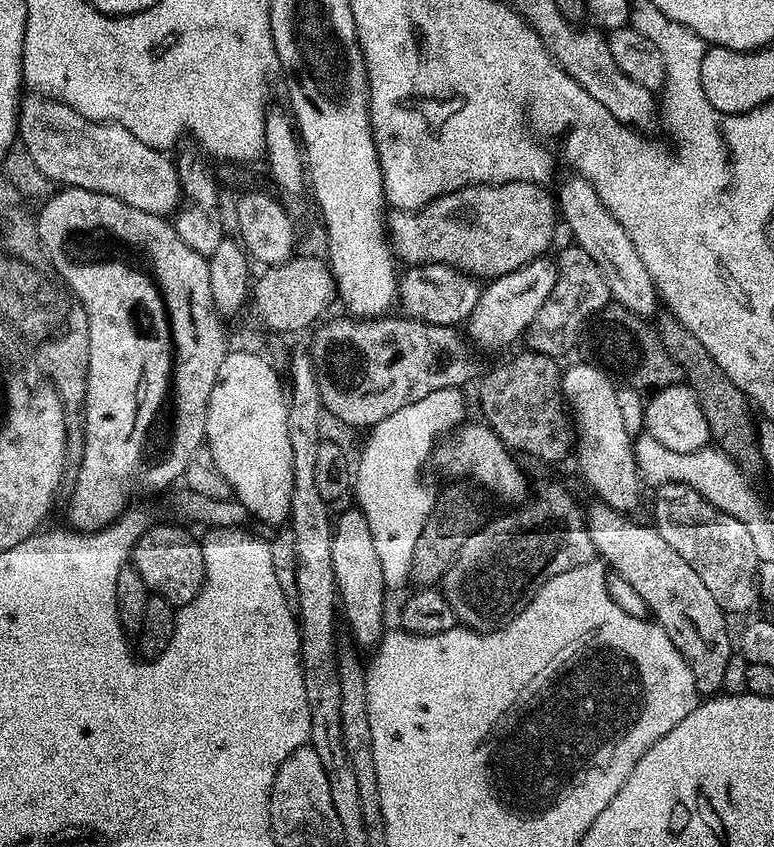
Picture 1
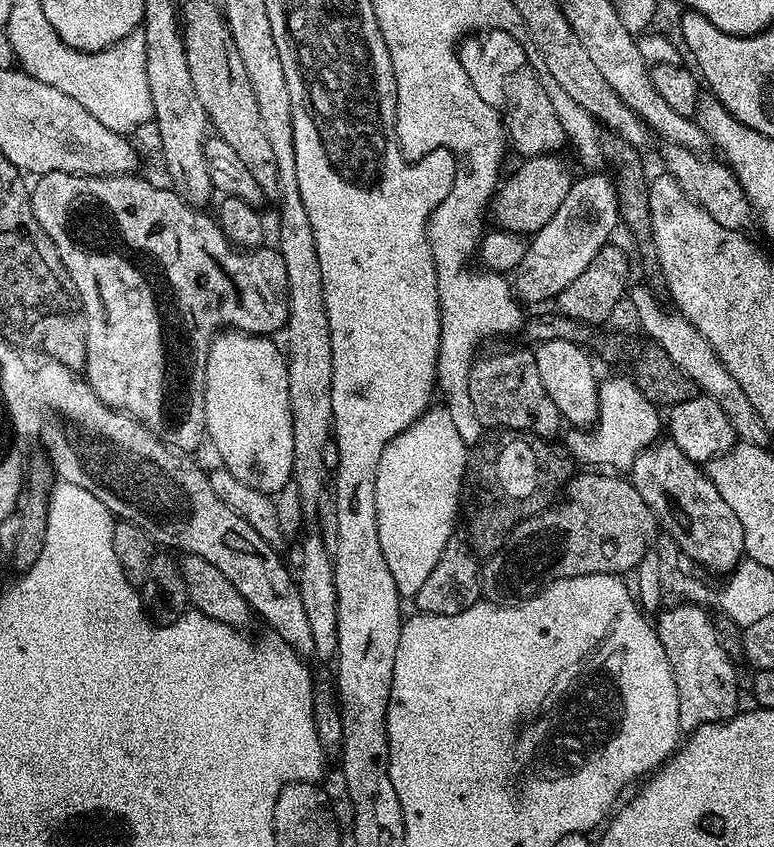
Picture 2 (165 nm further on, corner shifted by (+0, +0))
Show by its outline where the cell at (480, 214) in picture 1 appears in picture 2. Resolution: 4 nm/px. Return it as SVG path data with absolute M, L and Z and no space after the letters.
M556 154L547 156L530 156L521 159L516 173L505 179L497 187L490 201L490 216L496 219L497 229L517 234L534 234L554 218L558 206L562 206L562 198L570 194L573 177L568 176L568 168Z

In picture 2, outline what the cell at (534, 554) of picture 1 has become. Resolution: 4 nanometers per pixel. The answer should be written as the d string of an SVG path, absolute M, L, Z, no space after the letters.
M604 470L592 471L596 472L577 471L568 481L563 499L525 518L512 529L502 547L483 561L480 570L480 595L487 603L516 604L529 600L541 588L553 584L555 580L586 574L620 576L638 568L643 555L658 536L656 515L650 510L650 506L646 506L642 494L638 494L631 479L620 474L609 474Z

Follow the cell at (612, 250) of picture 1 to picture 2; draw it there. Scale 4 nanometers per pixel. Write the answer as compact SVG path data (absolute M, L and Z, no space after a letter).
M480 30L459 41L458 51L466 78L478 90L478 98L486 102L500 117L507 139L521 153L521 157L547 156L565 147L562 122L538 78L530 66L523 43L502 30Z

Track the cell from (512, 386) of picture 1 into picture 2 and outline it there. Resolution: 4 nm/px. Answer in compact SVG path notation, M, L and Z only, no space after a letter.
M535 351L500 352L497 356L482 356L473 363L470 370L470 398L474 402L474 414L478 414L485 429L523 432L533 438L553 438L552 436L558 435L560 426L562 427L562 419L558 407L554 406L550 395L546 394L546 389L538 376Z

